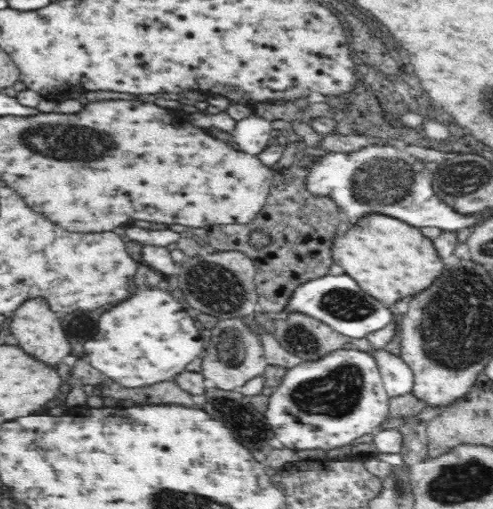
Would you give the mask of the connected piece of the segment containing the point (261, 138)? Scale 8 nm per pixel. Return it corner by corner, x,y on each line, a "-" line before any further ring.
257,115
247,116
237,121
231,132
233,145
239,151
258,156
269,145
271,129
269,120

